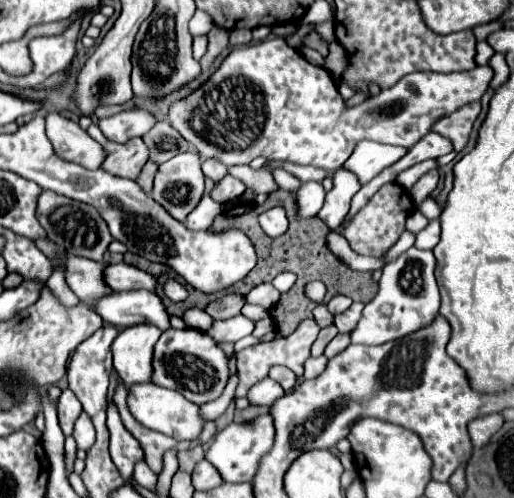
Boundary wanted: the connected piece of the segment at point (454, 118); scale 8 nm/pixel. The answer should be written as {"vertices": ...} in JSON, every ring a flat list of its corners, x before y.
{"vertices":[[480,101,472,102,471,105,463,105,459,107,455,113,443,117,441,121,437,121,431,131,447,137,453,143,455,151,461,151,467,145,467,137,469,131,477,119,477,115,481,112]]}

